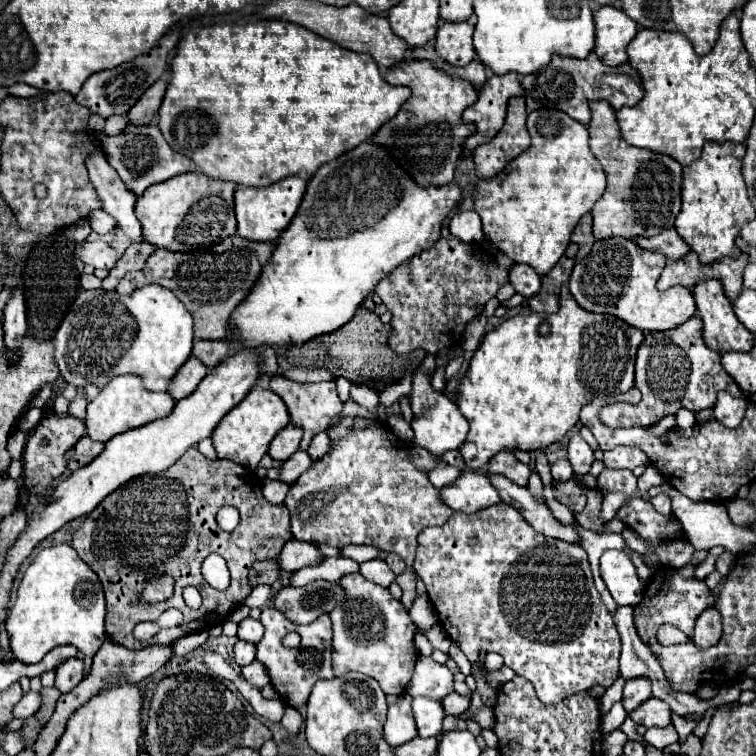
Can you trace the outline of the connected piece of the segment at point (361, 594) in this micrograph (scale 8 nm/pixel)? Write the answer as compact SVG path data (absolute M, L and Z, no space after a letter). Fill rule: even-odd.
M360 572L346 574L338 582L348 592L348 600L344 604L338 604L330 612L330 620L332 620L332 628L334 628L334 638L332 638L332 666L334 666L334 674L336 676L344 676L346 672L356 670L356 672L362 672L362 674L372 676L374 680L378 680L386 694L404 694L404 690L408 686L408 680L410 680L410 676L414 672L414 664L416 664L416 660L420 656L418 650L414 648L416 626L410 620L406 608L402 606L400 600L392 598L388 588L378 586L378 584L366 580Z

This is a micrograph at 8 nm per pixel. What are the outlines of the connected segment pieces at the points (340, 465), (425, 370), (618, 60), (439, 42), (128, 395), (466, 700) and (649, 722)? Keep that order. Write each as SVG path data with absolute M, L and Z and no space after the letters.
M342 418L328 430L334 442L332 450L312 462L292 484L284 500L290 510L292 534L296 540L328 544L336 550L350 544L374 546L384 554L400 554L412 566L418 548L416 536L428 526L442 526L452 516L452 510L442 502L428 476L414 468L406 448L392 438L386 426L372 426L352 434L346 432L348 426L350 420Z
M428 354L420 366L420 370L414 374L412 380L412 394L410 394L410 402L412 402L412 412L414 412L414 420L412 420L412 430L414 430L414 442L422 448L426 448L428 452L440 456L448 450L458 450L464 442L466 442L466 434L468 434L468 424L466 418L460 414L458 406L444 394L432 390L430 386L430 378L428 374L434 370L434 356Z
M602 6L594 14L596 24L596 48L594 52L608 64L620 66L628 62L626 46L636 36L638 24L626 16L620 8Z
M444 22L436 34L436 52L456 66L468 64L476 58L472 32L474 24L470 22Z
M124 374L124 376L116 376L114 380L110 380L100 394L88 404L88 414L86 414L86 434L92 440L100 440L100 442L108 442L110 438L114 438L116 434L140 428L152 420L164 418L172 412L174 408L174 398L168 392L150 392L144 388L142 378L134 376L134 374Z
M452 692L442 700L442 708L446 714L458 714L460 716L466 712L468 706L470 706L470 696L460 696L458 692Z
M650 698L646 702L642 702L638 708L634 708L628 714L636 724L642 724L646 728L650 726L668 726L670 724L670 708L668 704L664 704L658 698Z

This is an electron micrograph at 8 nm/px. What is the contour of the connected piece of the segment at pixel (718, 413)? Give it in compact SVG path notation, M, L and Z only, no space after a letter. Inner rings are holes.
M720 392L716 406L714 406L714 418L722 422L726 428L740 426L746 412L746 400L734 398L730 392Z

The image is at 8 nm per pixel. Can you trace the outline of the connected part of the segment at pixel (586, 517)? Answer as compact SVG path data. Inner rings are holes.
M573 475L573 479L584 491L587 491L586 508L582 510L582 514L576 516L576 522L578 522L580 526L584 526L584 528L596 532L596 530L600 530L602 524L604 524L604 520L600 520L600 504L602 504L602 496L600 496L600 492L587 488L581 480L575 477L575 475Z

